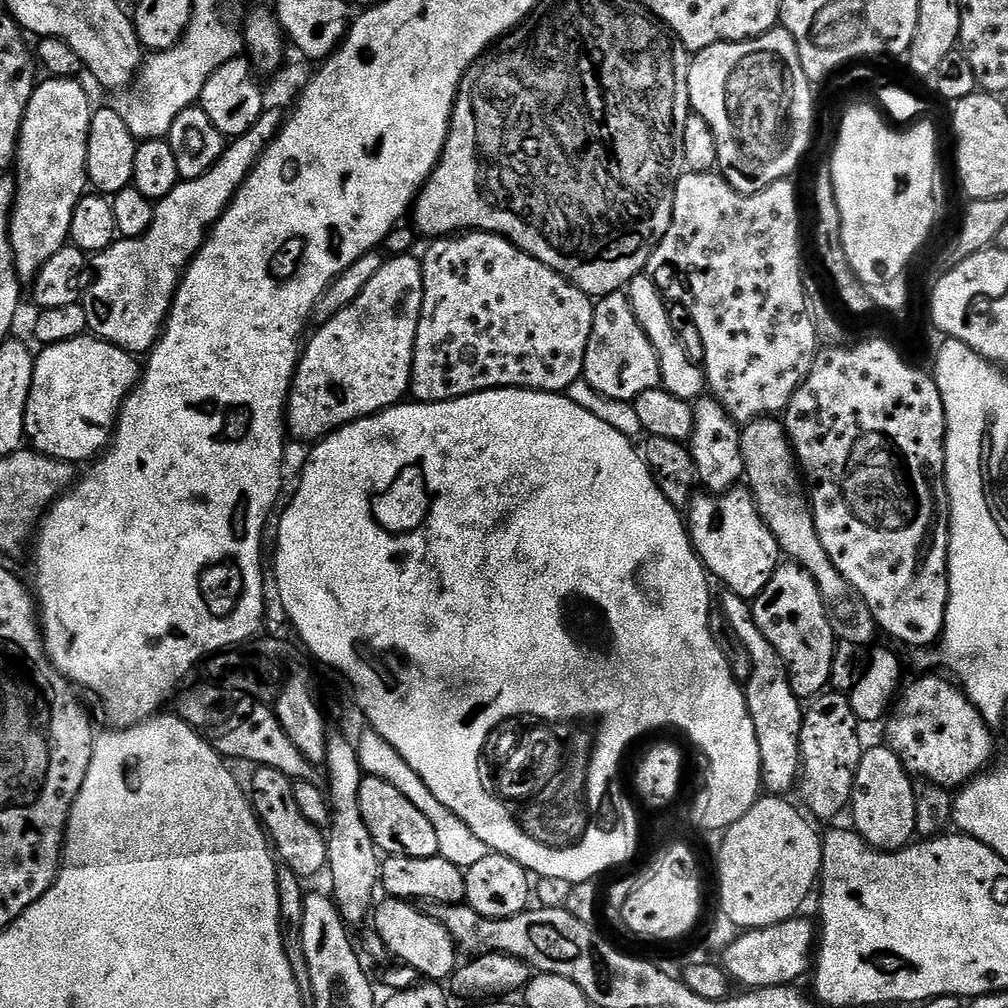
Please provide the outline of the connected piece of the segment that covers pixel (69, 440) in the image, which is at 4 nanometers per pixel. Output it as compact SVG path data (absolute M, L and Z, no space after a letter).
M91 334L50 344L39 351L24 415L27 443L55 460L95 461L107 449L120 407L142 375L137 357Z

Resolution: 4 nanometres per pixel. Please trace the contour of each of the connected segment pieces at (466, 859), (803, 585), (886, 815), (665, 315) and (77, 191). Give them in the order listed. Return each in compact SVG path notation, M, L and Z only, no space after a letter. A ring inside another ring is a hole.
M365 730L360 740L355 741L355 745L358 762L365 776L382 778L382 782L390 782L390 786L402 790L402 795L434 825L434 831L438 833L440 856L465 870L489 856L490 849L486 846L486 842L482 842L482 838L478 838L478 834L474 834L474 830L470 830L470 826L466 826L466 822L462 822L462 818L458 818L458 814L454 814L450 806L442 806L442 802L434 798L430 786L426 786L426 782L422 782L422 778L414 774L410 762L406 762L406 758L402 758L402 754L398 754L398 750L394 750L394 746L386 742L386 738L382 738L377 732Z
M781 563L766 586L751 601L754 622L778 650L794 694L801 698L819 696L829 687L830 662L834 662L838 637L826 618L822 594L805 568Z
M887 746L863 753L852 787L851 823L871 848L895 850L905 847L916 836L914 780L895 753ZM856 823L856 824L855 824Z
M641 274L630 283L626 289L626 295L630 306L634 310L634 318L638 318L638 326L650 338L650 346L654 346L654 354L658 358L660 367L660 382L674 398L682 398L689 402L695 402L705 395L706 377L703 367L696 364L688 357L688 352L684 349L684 344L680 341L680 336L676 333L676 328L672 325L672 316L668 313L669 305L661 296L658 286L647 274ZM668 307L668 308L667 308Z
M67 76L44 78L41 84L39 81L33 87L32 97L26 106L14 165L16 203L12 205L12 215L8 222L12 261L17 276L24 282L35 280L38 270L46 266L46 261L69 243L70 222L74 218L74 210L89 187L86 154L94 104L88 101L88 92L80 82L79 79Z

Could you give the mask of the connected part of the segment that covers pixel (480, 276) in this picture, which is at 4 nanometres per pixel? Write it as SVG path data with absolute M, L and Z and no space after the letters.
M473 232L453 234L447 238L436 238L431 241L428 253L423 253L424 266L424 301L418 322L418 334L414 342L412 359L412 387L410 396L421 404L437 404L447 400L457 400L475 392L485 392L491 388L530 388L534 392L567 393L575 380L584 374L586 346L590 342L590 330L594 322L594 300L587 296L578 286L574 286L565 276L560 276L550 266L538 262L522 249L515 248L504 236L495 236L492 232Z

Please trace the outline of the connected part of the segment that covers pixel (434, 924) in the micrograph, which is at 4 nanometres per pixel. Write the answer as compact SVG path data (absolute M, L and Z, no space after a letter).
M384 898L375 905L374 908L374 920L376 916L376 924L374 924L374 931L380 935L382 942L386 942L389 953L399 963L409 964L414 966L414 970L418 970L421 977L427 978L432 982L444 982L452 976L458 967L458 949L455 944L452 943L452 935L450 935L446 929L436 921L436 917L429 916L427 911L421 910L420 912L415 903L407 900L397 900L395 898Z

